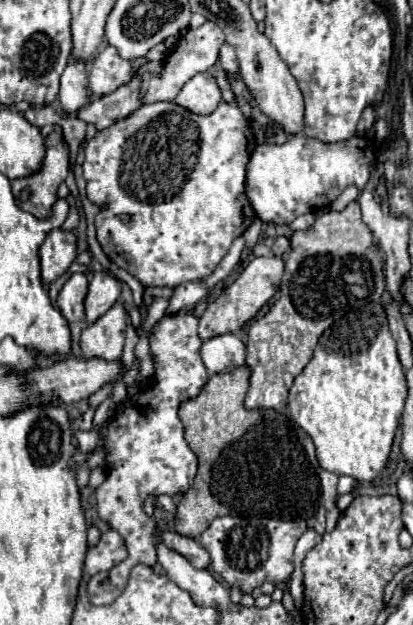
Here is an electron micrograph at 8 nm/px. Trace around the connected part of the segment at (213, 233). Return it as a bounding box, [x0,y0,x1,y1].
[84,102,256,288]

